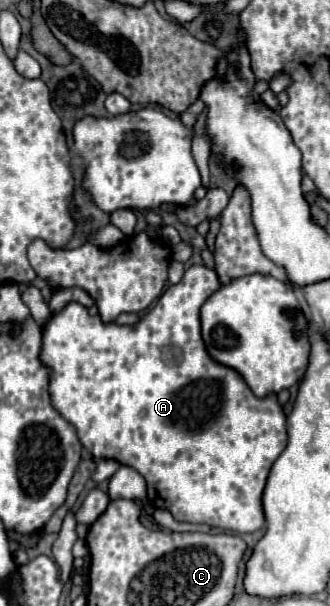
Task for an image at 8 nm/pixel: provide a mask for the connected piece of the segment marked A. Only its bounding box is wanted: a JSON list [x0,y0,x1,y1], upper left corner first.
[41,266,287,534]

